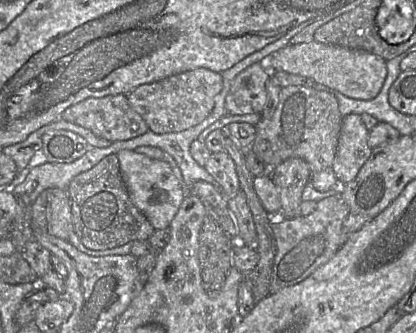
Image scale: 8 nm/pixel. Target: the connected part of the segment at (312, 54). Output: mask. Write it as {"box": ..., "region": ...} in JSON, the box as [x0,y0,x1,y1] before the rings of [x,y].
{"box":[262,41,387,100],"region":[[[316,41],[288,45],[266,56],[262,61],[272,72],[283,71],[304,76],[337,90],[347,97],[362,100],[375,98],[387,76],[386,60],[364,50],[322,44]]]}

